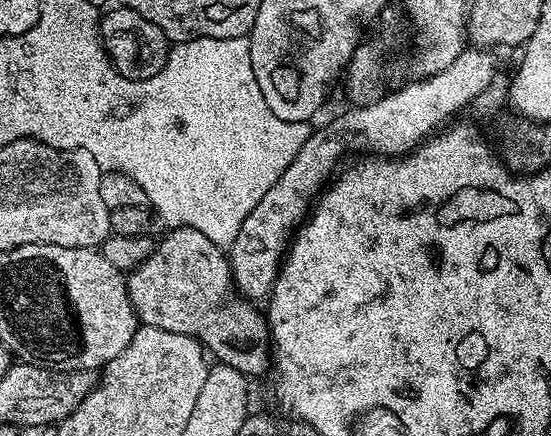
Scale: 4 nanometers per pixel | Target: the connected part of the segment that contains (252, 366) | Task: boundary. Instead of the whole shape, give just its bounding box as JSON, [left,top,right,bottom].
[126,227,272,379]

